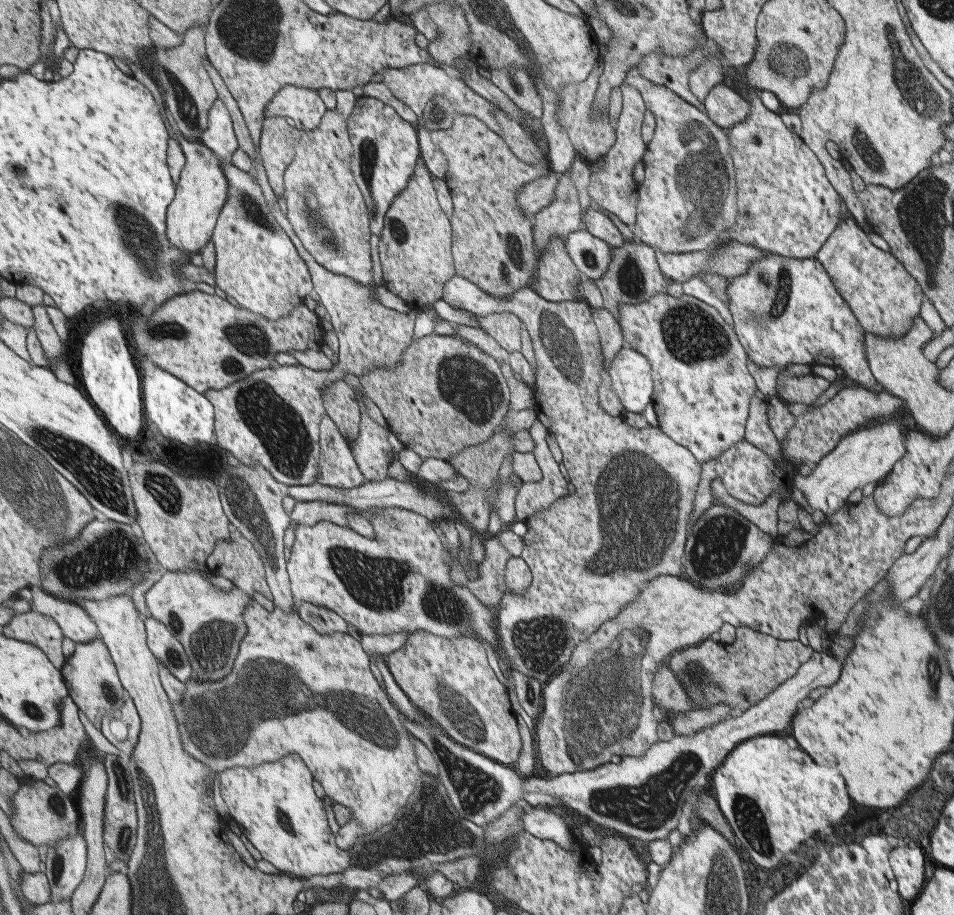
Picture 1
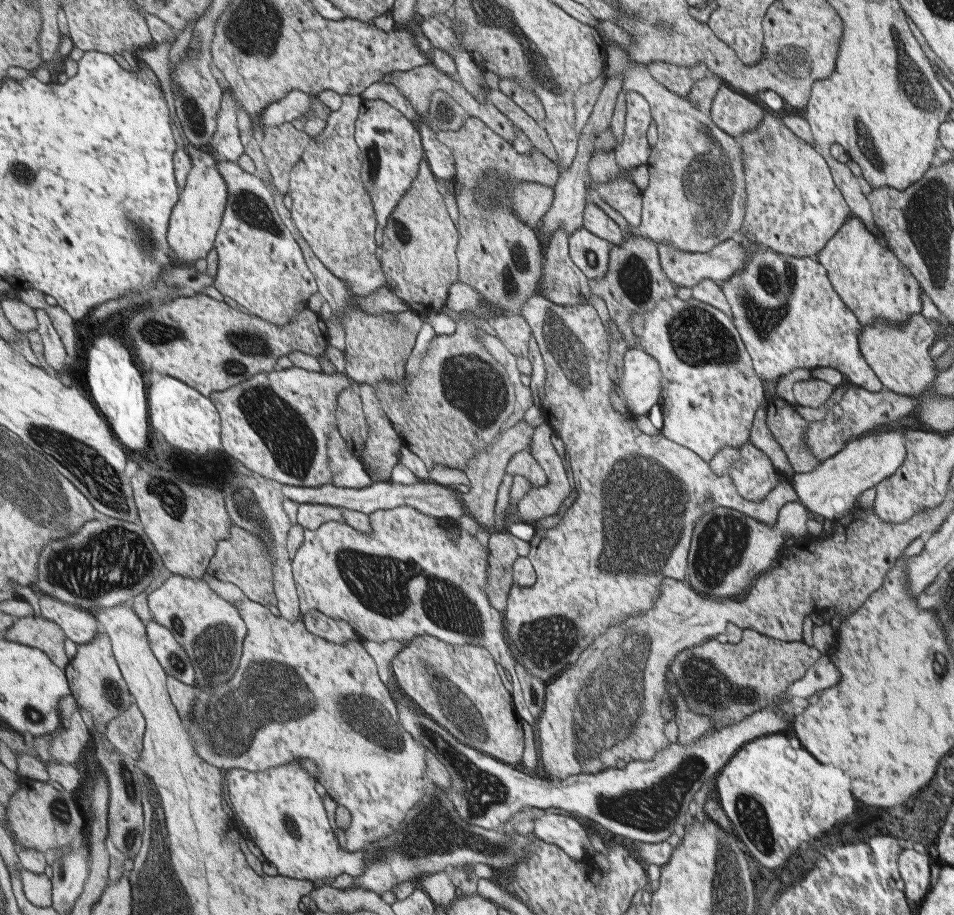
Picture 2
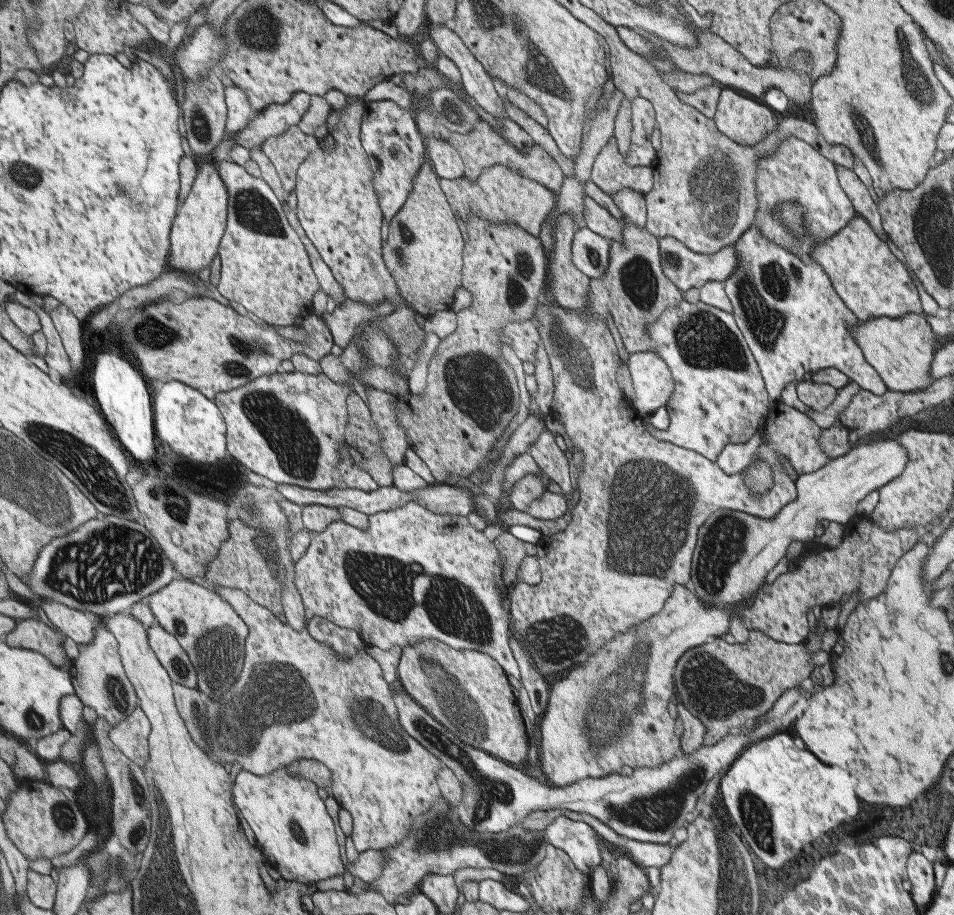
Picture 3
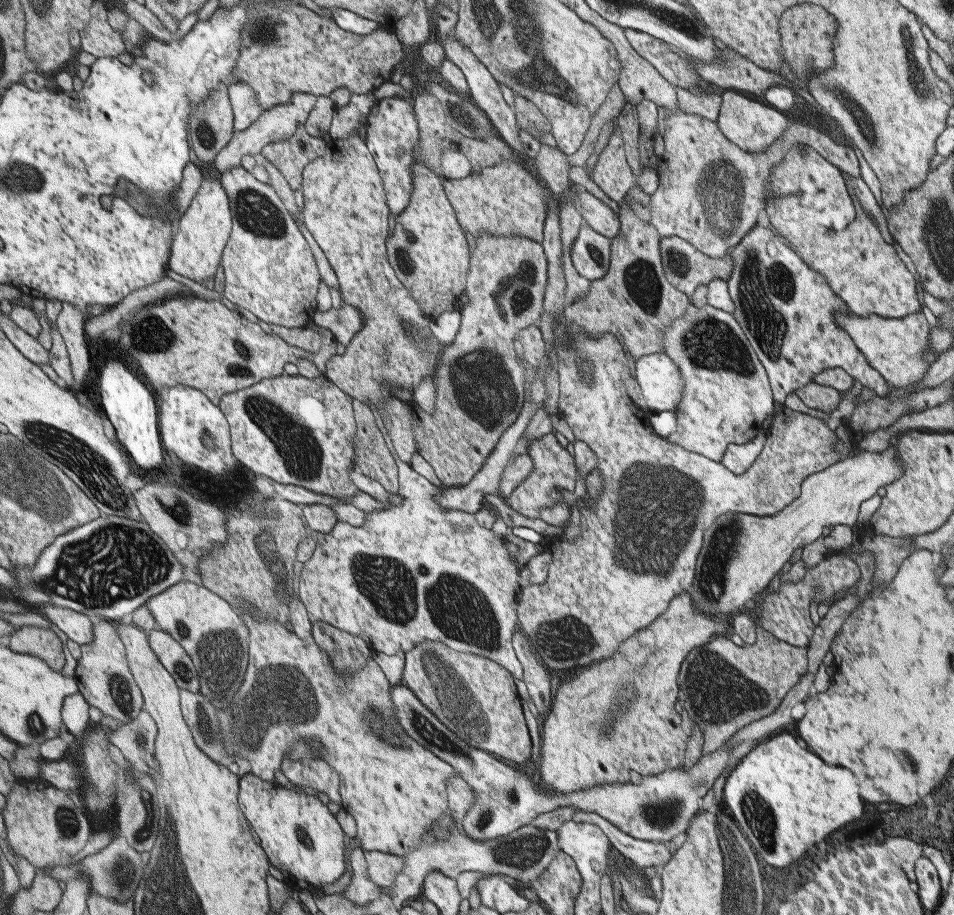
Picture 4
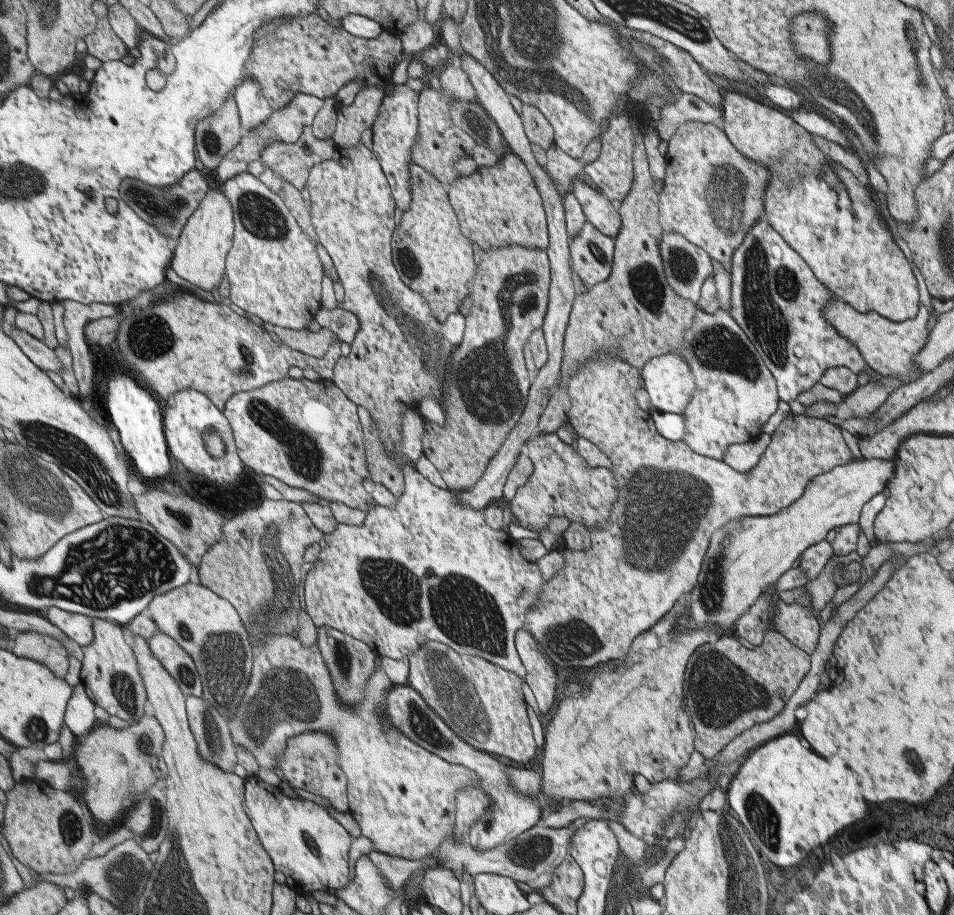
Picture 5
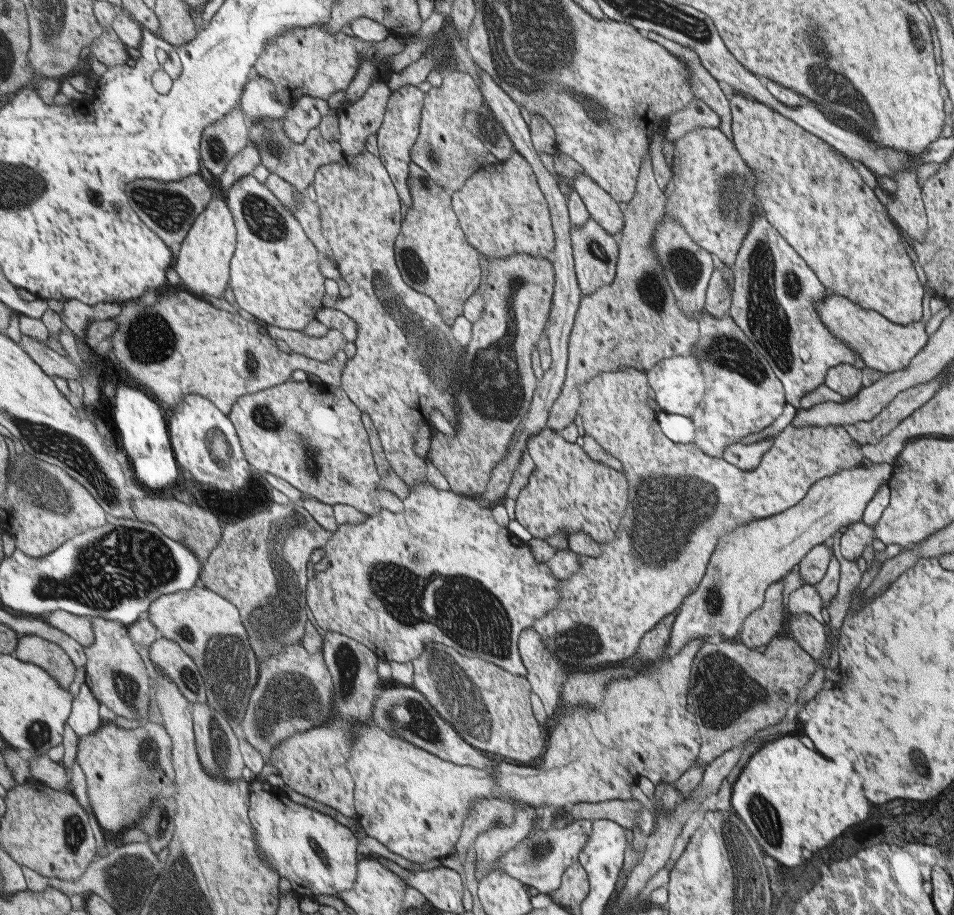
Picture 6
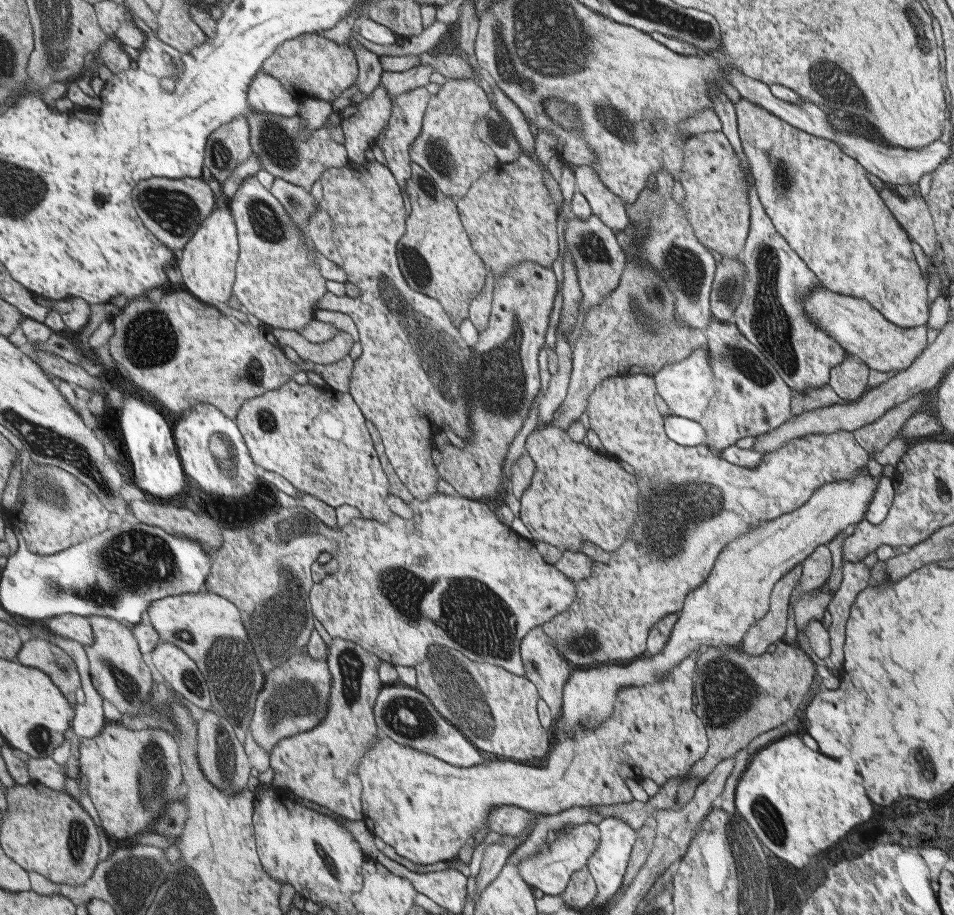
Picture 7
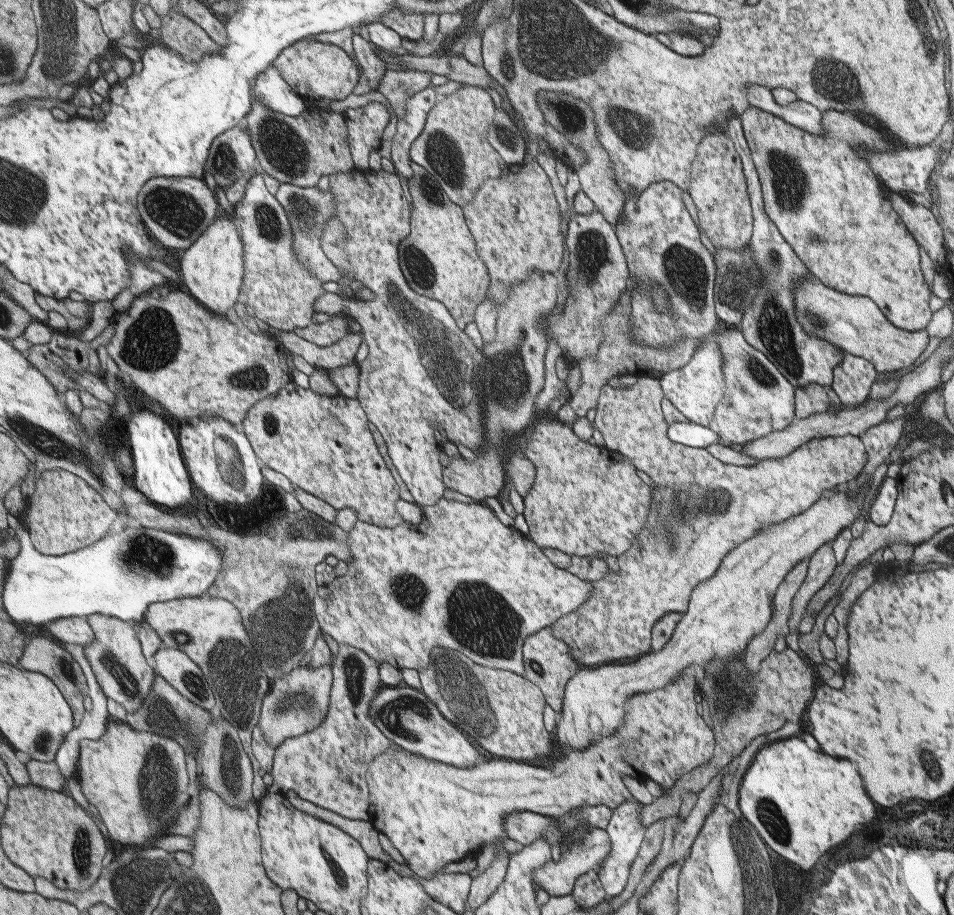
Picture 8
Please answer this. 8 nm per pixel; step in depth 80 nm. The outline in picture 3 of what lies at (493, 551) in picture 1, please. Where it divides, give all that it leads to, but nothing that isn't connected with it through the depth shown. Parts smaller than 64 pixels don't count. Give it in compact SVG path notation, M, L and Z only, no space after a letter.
M511 531L501 533L494 541L504 560L504 581L508 585L504 607L509 609L511 604L509 596L519 586L518 570L533 550L528 550L527 543L513 536Z

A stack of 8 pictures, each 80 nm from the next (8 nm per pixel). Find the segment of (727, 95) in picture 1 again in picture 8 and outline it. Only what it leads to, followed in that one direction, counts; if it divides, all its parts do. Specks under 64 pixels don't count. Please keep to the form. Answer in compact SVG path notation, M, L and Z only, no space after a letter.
M750 105L739 116L743 138L751 152L751 162L759 177L764 212L780 235L791 245L797 258L815 280L849 292L851 296L867 296L877 304L884 316L897 328L907 332L924 330L932 318L929 312L929 288L919 270L919 248L905 226L899 226L899 216L889 202L889 190L884 187L867 161L853 152L855 147L869 151L895 150L883 140L876 129L862 122L854 112L824 111L821 117L822 133L815 136L797 128L781 117Z

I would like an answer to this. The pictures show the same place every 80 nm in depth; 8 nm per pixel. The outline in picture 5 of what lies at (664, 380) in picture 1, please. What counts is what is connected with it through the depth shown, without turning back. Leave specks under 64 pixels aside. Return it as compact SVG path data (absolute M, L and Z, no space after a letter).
M696 308L692 325L684 330L680 348L673 353L681 355L688 361L696 384L696 390L692 392L688 406L681 415L685 426L685 434L681 441L693 452L721 460L727 446L741 444L755 438L761 431L761 426L777 410L779 397L775 379L728 311L719 308L715 312L707 313Z

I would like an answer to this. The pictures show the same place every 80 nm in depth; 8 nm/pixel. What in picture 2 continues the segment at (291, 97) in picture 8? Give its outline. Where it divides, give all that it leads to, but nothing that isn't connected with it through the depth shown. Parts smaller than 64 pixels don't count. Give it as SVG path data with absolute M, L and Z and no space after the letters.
M230 87L224 89L218 127L215 137L211 139L210 148L219 162L231 161L239 163L239 159L246 154L239 128L240 106L242 106L242 102L236 97L235 91Z

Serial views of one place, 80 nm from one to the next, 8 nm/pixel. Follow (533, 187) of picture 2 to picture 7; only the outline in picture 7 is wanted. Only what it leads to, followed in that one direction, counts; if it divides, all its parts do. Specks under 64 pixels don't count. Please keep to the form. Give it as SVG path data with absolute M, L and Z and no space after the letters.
M521 154L515 163L505 163L484 173L473 184L473 187L463 198L457 198L457 206L461 214L464 227L469 228L469 234L473 238L474 248L483 257L491 277L503 277L509 273L511 268L525 261L550 268L553 260L559 254L559 240L557 240L557 211L553 200L545 188L544 180L541 178L540 168L536 161L529 155Z

